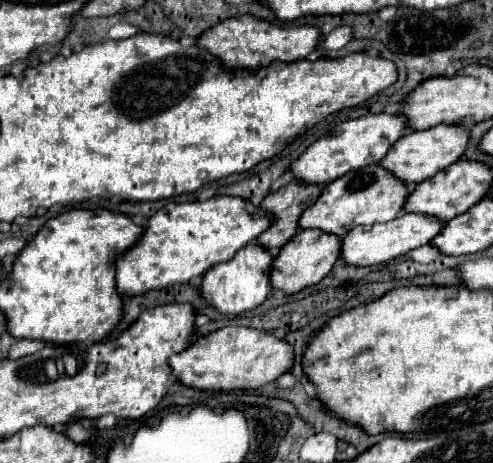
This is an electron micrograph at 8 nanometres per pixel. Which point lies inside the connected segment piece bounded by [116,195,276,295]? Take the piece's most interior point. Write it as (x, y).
(182, 241)

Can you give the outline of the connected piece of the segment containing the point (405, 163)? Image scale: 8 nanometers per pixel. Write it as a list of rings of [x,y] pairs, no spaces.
[[[436,125],[436,127],[424,129],[424,131],[410,131],[410,133],[406,133],[404,139],[400,139],[388,151],[388,157],[384,157],[382,165],[388,171],[392,171],[396,177],[400,177],[402,181],[406,181],[410,185],[418,185],[420,181],[434,177],[442,169],[446,169],[452,163],[456,163],[458,159],[462,159],[462,155],[466,153],[466,147],[468,147],[468,139],[470,139],[468,129],[460,127],[460,125]]]

